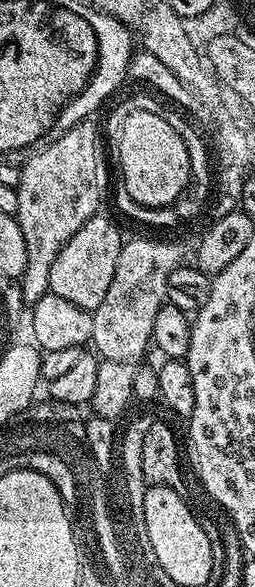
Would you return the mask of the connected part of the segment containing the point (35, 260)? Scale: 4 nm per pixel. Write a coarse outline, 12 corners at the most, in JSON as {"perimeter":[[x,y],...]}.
{"perimeter":[[76,123],[25,160],[17,224],[26,304],[102,210],[102,128]]}

